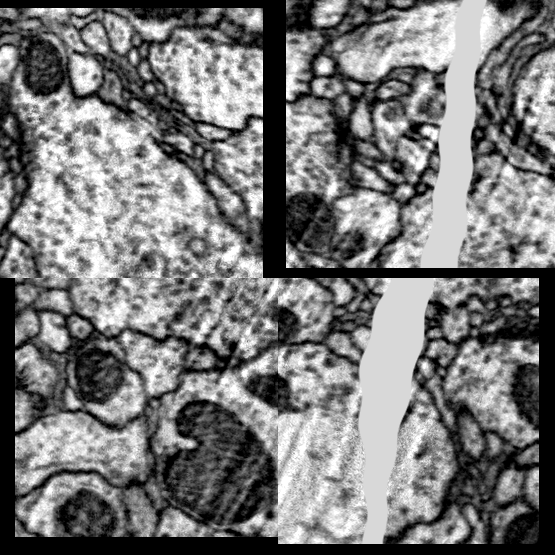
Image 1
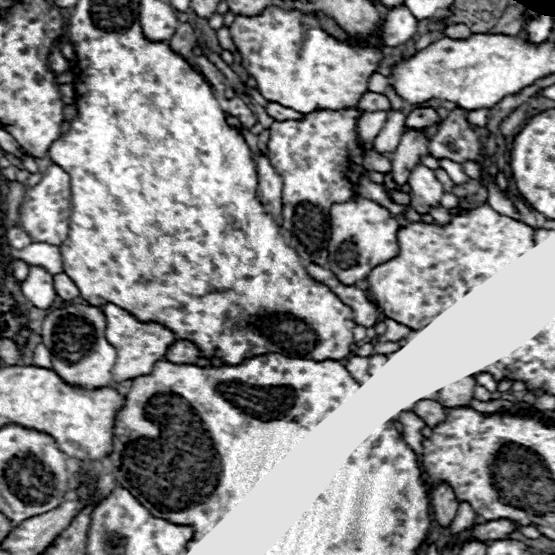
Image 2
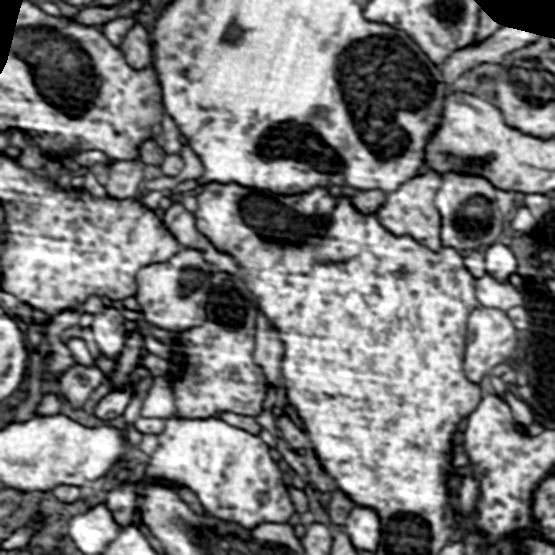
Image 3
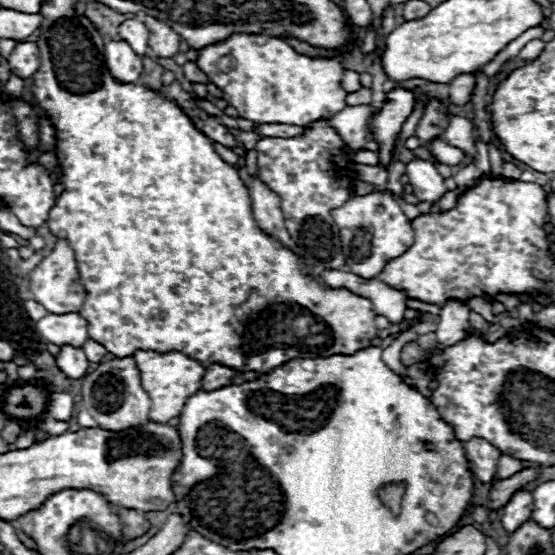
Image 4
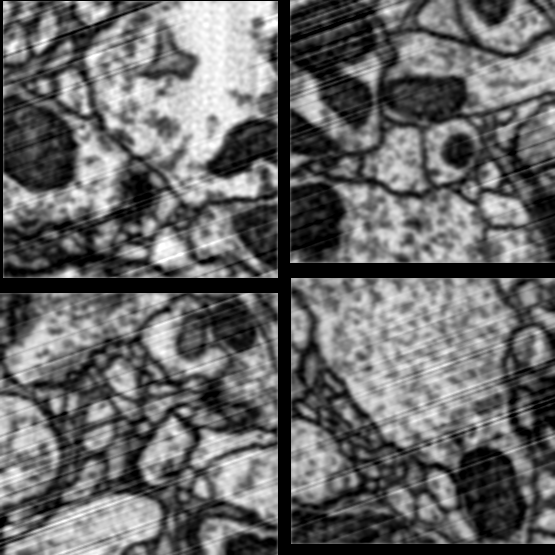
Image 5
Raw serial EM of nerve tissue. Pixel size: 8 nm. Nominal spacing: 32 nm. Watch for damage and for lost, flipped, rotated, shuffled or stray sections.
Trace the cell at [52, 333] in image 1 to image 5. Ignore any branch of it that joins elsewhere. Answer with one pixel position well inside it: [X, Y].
[490, 176]

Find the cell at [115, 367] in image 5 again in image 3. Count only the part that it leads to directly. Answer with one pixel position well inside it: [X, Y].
[107, 331]

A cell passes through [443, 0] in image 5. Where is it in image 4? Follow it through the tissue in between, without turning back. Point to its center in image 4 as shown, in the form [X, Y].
[134, 526]

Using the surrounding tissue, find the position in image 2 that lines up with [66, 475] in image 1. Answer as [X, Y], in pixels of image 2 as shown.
[18, 430]

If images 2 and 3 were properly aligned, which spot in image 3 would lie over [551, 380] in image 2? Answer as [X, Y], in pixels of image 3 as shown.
[33, 183]

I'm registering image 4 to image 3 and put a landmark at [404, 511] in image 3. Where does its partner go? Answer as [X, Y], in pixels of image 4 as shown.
[88, 92]

